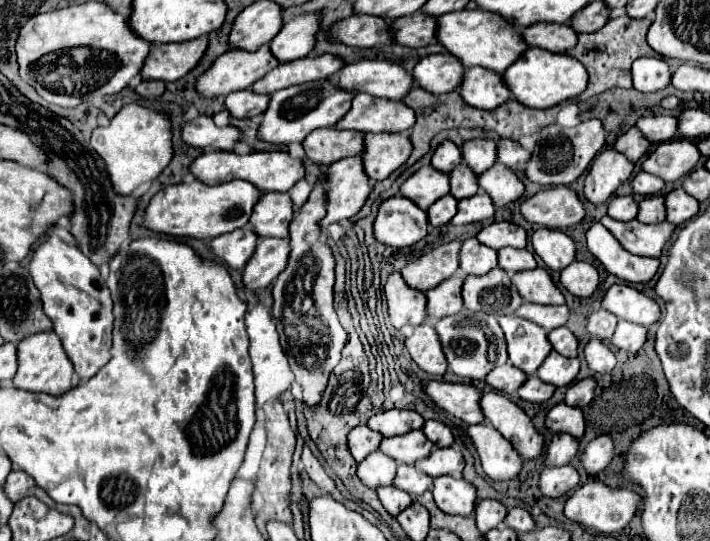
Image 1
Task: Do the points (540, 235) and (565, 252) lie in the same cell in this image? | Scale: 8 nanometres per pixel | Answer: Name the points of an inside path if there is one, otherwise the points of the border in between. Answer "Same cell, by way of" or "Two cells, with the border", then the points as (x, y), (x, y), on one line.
Same cell, by way of (557, 239)

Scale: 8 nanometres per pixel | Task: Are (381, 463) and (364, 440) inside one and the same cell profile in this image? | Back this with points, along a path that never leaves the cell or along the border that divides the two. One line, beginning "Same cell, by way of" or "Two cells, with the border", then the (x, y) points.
Two cells, with the border (358, 463), (361, 463), (367, 456), (369, 456), (369, 454), (372, 454), (373, 452), (376, 452), (379, 449)

